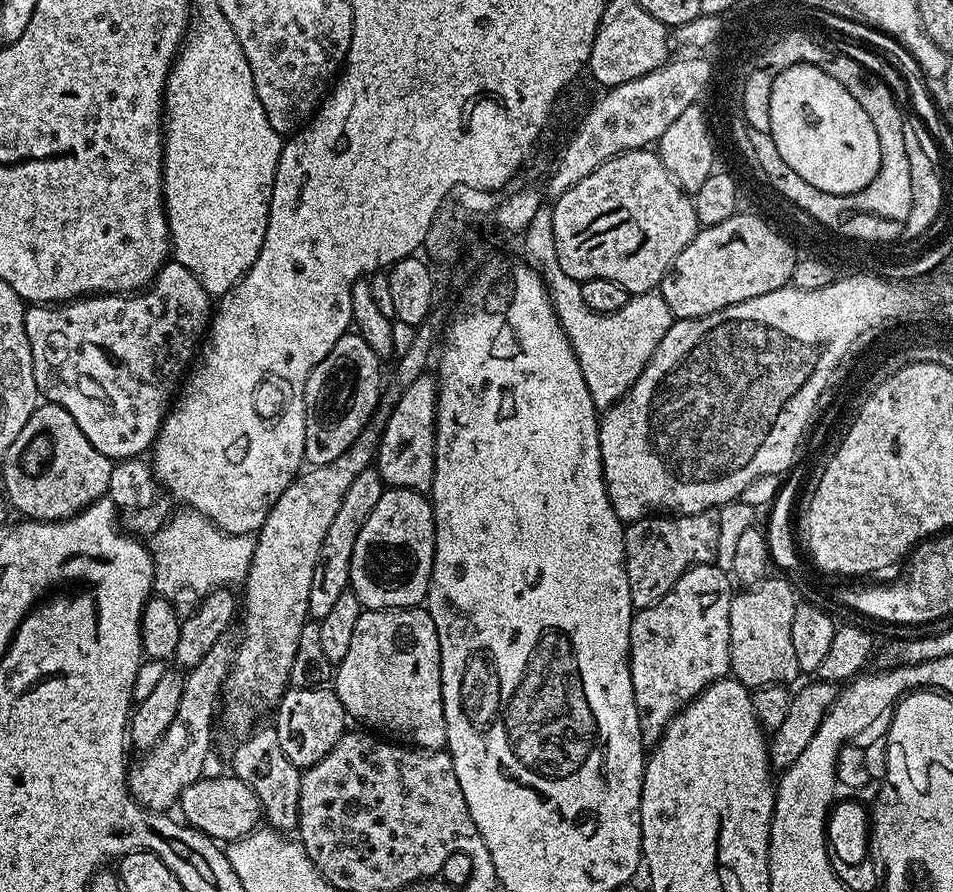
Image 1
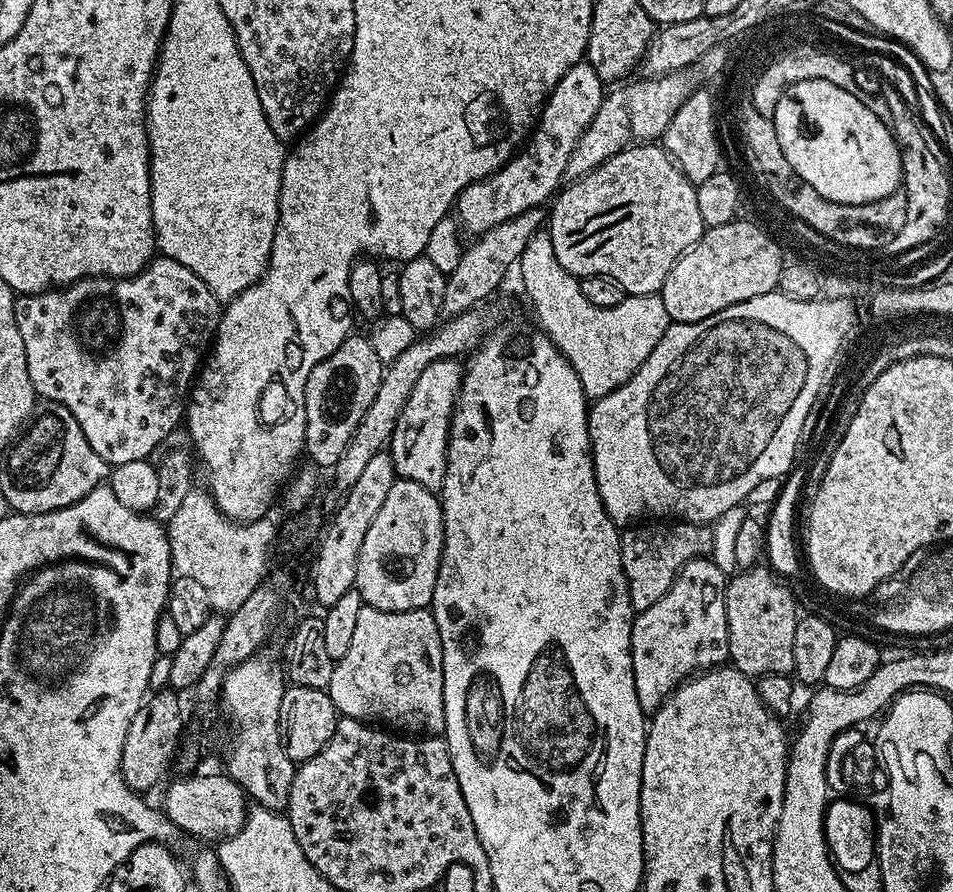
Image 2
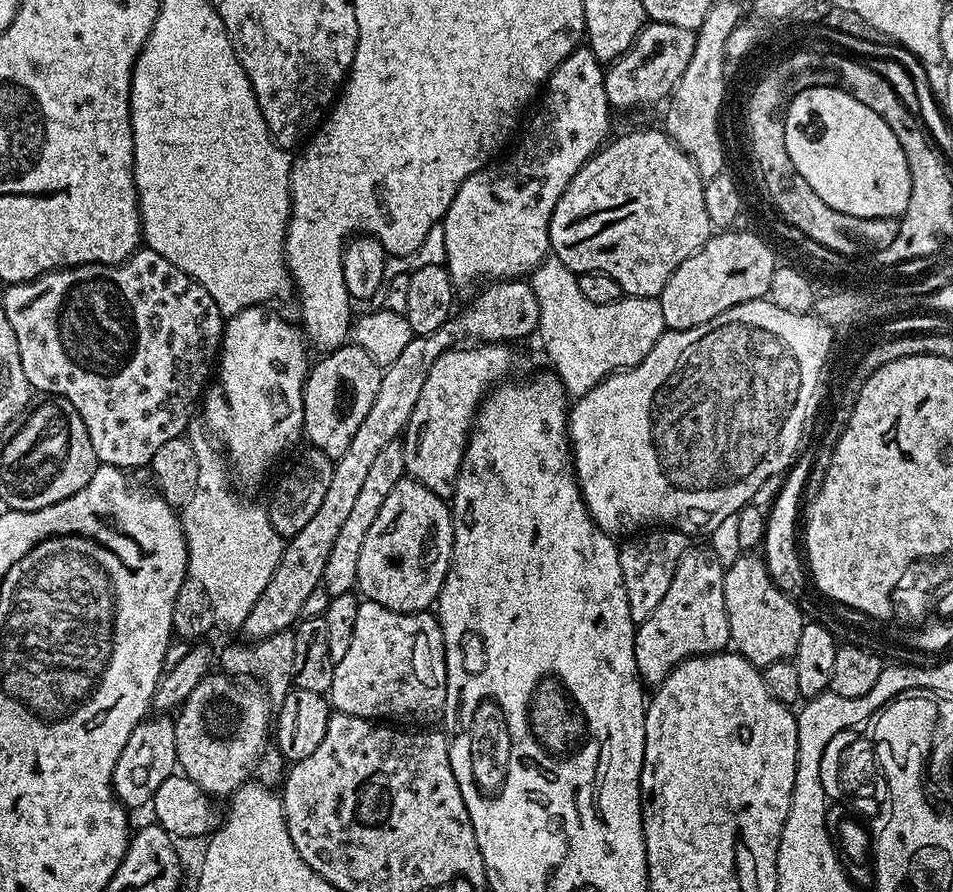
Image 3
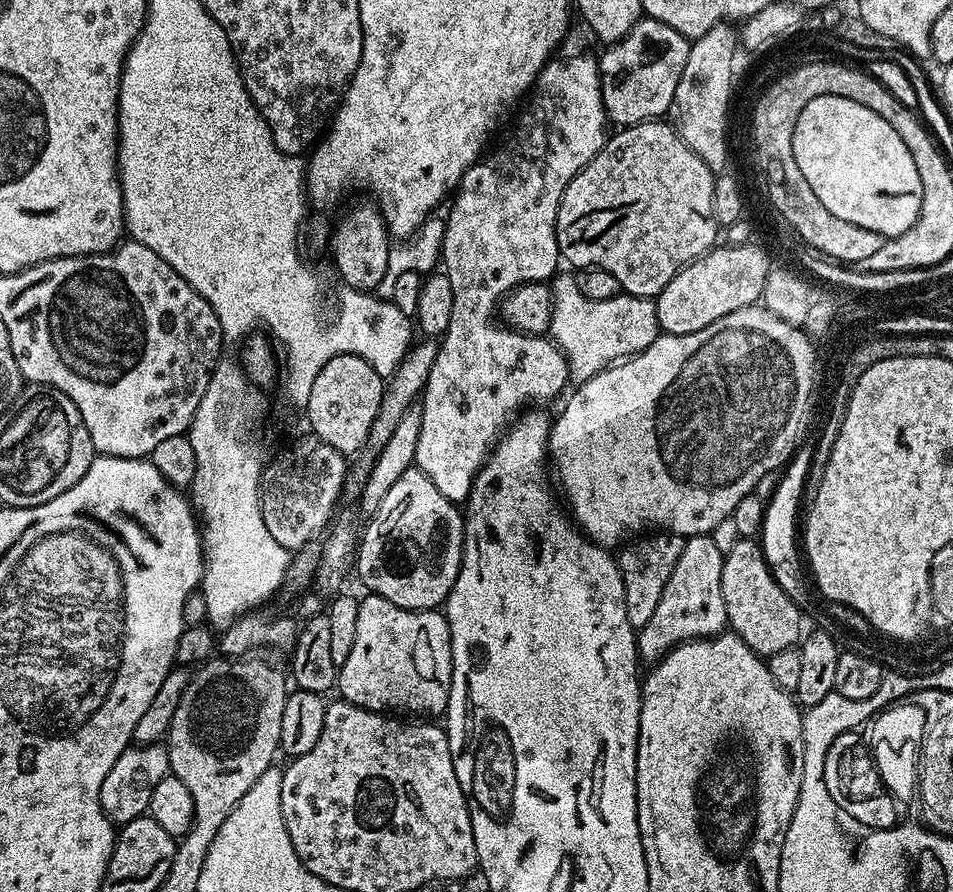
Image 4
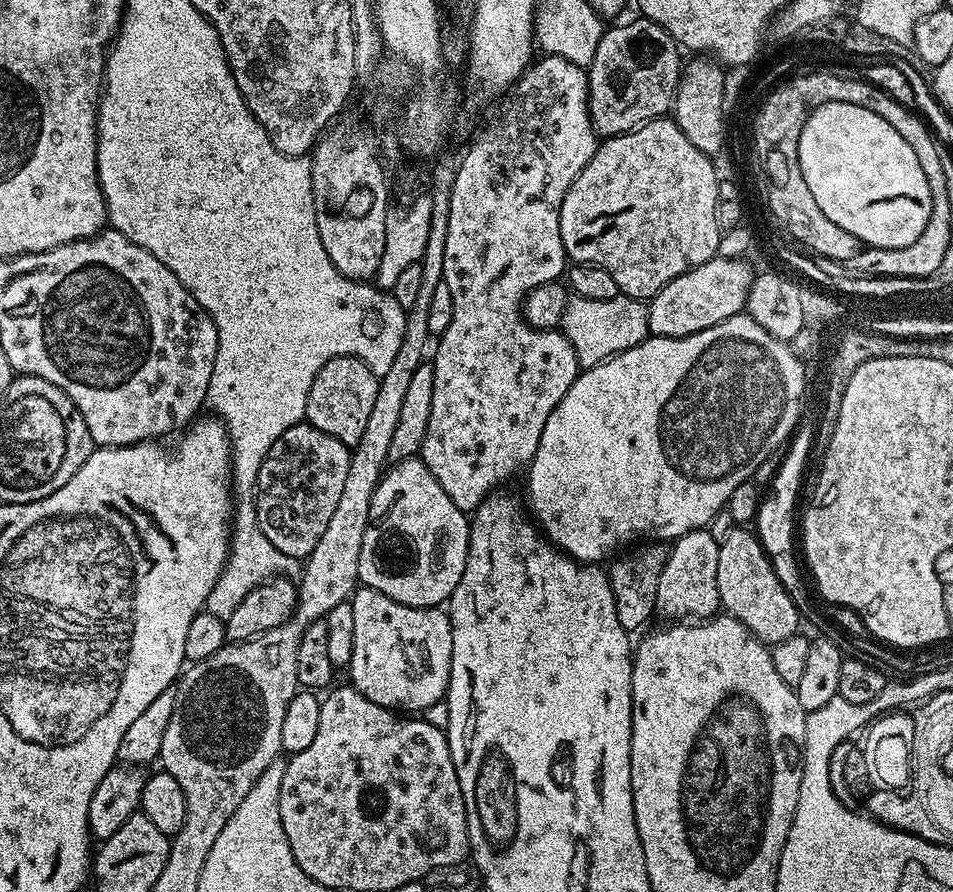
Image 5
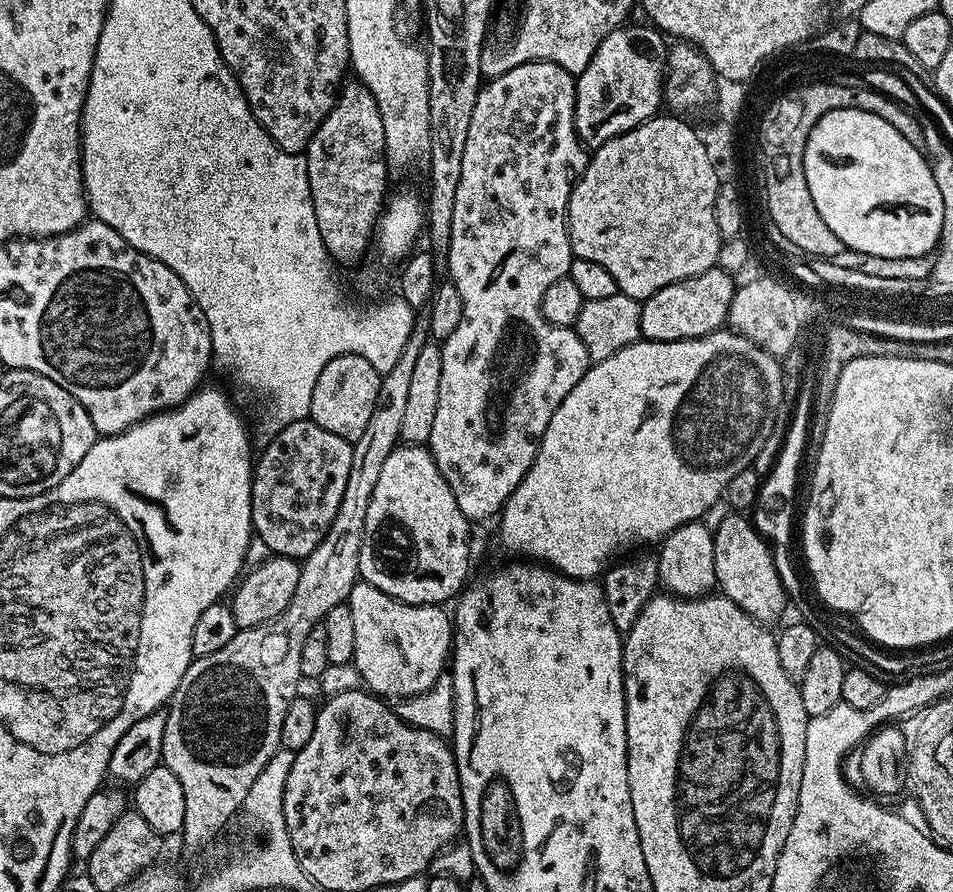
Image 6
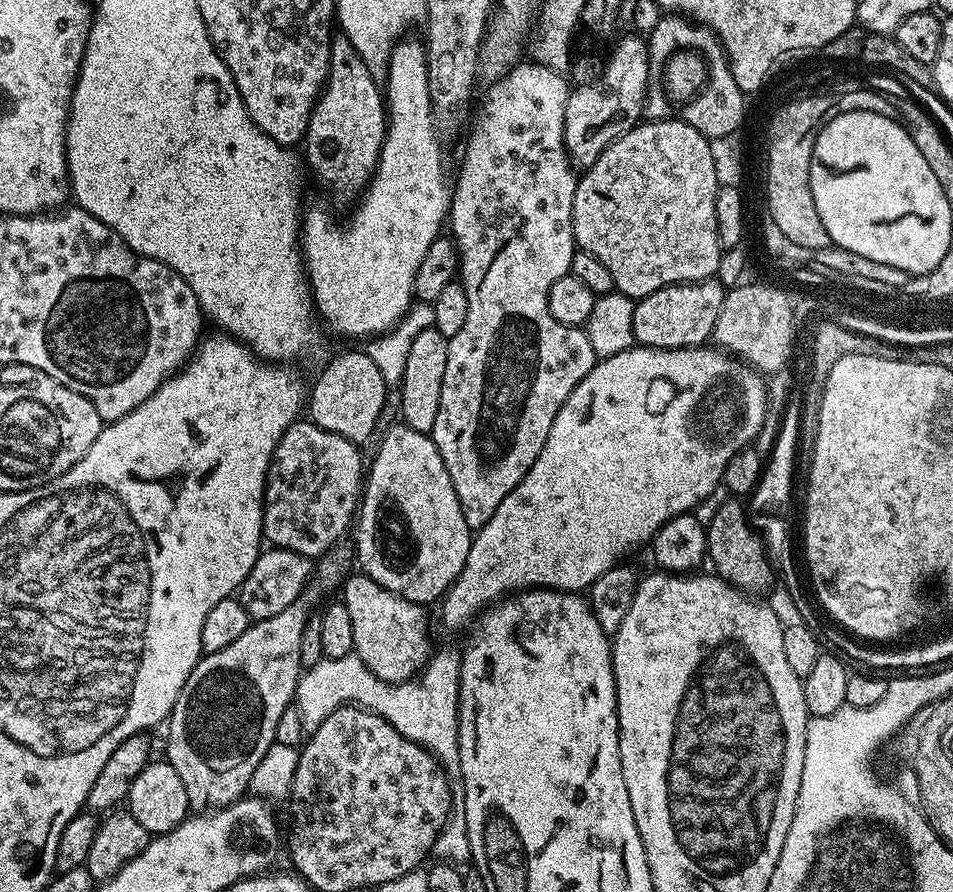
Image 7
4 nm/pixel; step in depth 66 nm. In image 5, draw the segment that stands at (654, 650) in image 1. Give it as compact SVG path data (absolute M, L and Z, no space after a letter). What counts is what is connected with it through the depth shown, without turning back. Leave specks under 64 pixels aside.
M699 528L688 532L685 536L671 541L666 558L666 566L662 568L662 578L658 580L656 603L659 615L665 616L668 622L699 622L709 619L721 611L718 594L718 550L720 540L713 536L708 528Z

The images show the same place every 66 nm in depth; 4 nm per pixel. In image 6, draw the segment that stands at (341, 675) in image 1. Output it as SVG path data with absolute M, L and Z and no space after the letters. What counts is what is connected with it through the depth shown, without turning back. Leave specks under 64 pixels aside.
M357 582L350 590L347 601L350 615L354 618L355 663L363 687L372 695L381 698L396 696L397 701L417 696L440 676L445 675L446 665L452 651L454 624L443 611L434 604L407 604L394 599L390 594Z

